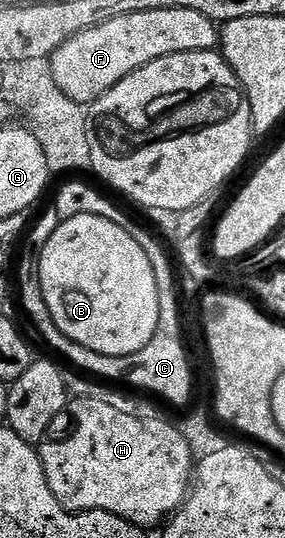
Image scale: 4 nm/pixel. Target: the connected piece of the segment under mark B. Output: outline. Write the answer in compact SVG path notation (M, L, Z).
M95 215L61 221L41 248L37 280L41 282L41 296L45 298L55 325L68 339L89 351L106 355L112 361L139 353L155 337L161 312L159 289L147 253L143 253L139 241L135 241L126 228L111 225L111 221Z

